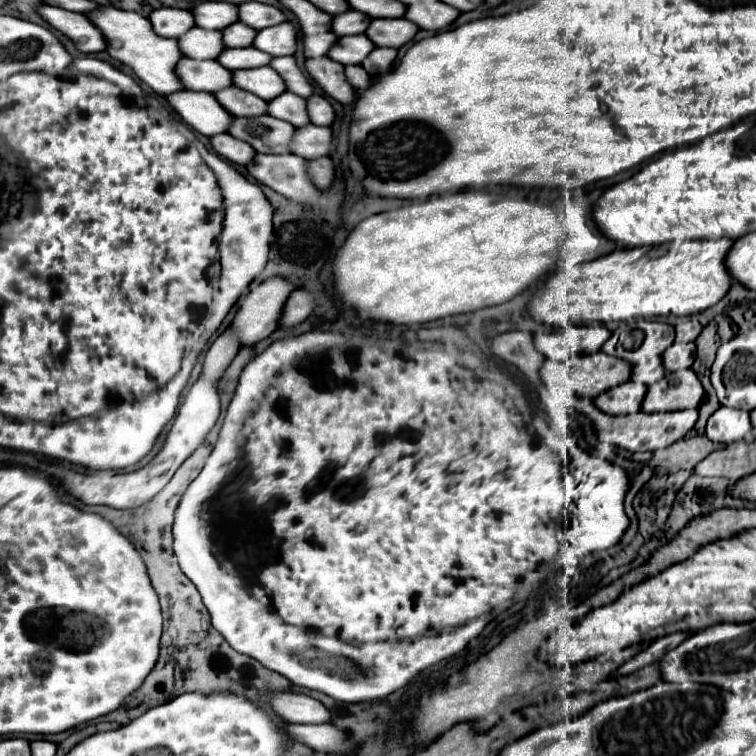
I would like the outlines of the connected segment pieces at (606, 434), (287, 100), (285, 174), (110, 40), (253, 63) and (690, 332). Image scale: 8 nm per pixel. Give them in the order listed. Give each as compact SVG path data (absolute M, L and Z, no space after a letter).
M582 401L578 403L578 413L586 415L596 431L598 441L602 443L610 443L616 447L622 447L626 451L656 451L656 449L664 449L670 447L672 443L676 443L678 439L682 439L696 423L698 419L698 411L696 409L688 409L688 411L672 411L672 413L630 413L630 415L606 415L600 413L594 407L594 401Z
M284 91L282 95L268 101L268 115L282 119L282 121L288 121L294 127L310 123L308 111L304 109L304 99L296 97L294 93L288 93L288 91Z
M256 153L254 159L246 165L246 169L254 179L258 179L258 183L268 185L276 193L292 201L308 205L320 195L320 191L310 183L306 175L306 161L292 153Z
M112 5L96 7L92 13L86 15L104 35L106 39L106 51L112 59L128 65L140 81L150 85L158 95L170 95L174 91L184 89L174 73L176 61L182 57L180 49L176 49L176 39L166 39L156 33L152 33L152 25L146 17L134 11L116 9Z
M244 47L244 49L224 49L218 55L218 63L230 71L236 69L252 69L252 67L262 67L268 65L272 57L256 47Z
M682 321L676 327L676 341L694 341L698 333L702 331L702 325L698 321Z

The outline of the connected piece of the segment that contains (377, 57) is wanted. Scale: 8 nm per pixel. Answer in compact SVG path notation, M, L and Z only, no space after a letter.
M376 47L376 49L362 61L362 67L364 67L370 75L378 77L378 75L388 73L388 69L390 69L392 63L394 63L394 59L396 59L396 49Z

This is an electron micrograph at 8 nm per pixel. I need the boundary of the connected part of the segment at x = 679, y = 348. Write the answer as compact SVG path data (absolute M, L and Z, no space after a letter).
M674 343L662 353L662 365L668 373L686 369L694 361L694 343Z

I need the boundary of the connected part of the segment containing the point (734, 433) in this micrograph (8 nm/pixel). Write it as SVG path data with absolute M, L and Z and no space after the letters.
M720 407L706 423L706 437L714 443L732 445L740 443L750 431L750 417L746 411Z

